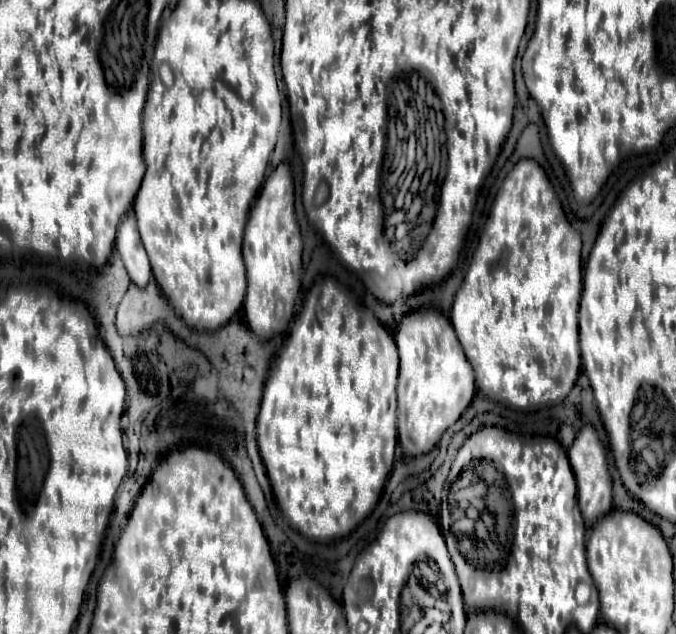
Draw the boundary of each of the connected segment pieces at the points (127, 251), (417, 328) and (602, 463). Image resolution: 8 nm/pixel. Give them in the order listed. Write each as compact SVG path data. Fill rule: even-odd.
M132 213L126 215L118 227L116 251L130 275L130 281L138 287L146 287L146 283L152 277L152 267L136 227L136 217Z
M408 313L396 329L400 353L398 373L398 441L408 457L426 455L470 405L476 385L450 321L442 313Z
M584 425L580 429L580 433L576 435L574 445L568 451L568 459L570 459L570 467L574 471L576 477L576 487L578 487L578 507L582 513L582 519L586 521L588 527L594 525L594 521L598 521L600 517L604 517L606 513L612 511L612 481L610 481L610 473L608 473L608 463L606 463L606 449L598 439L598 433L590 427Z

